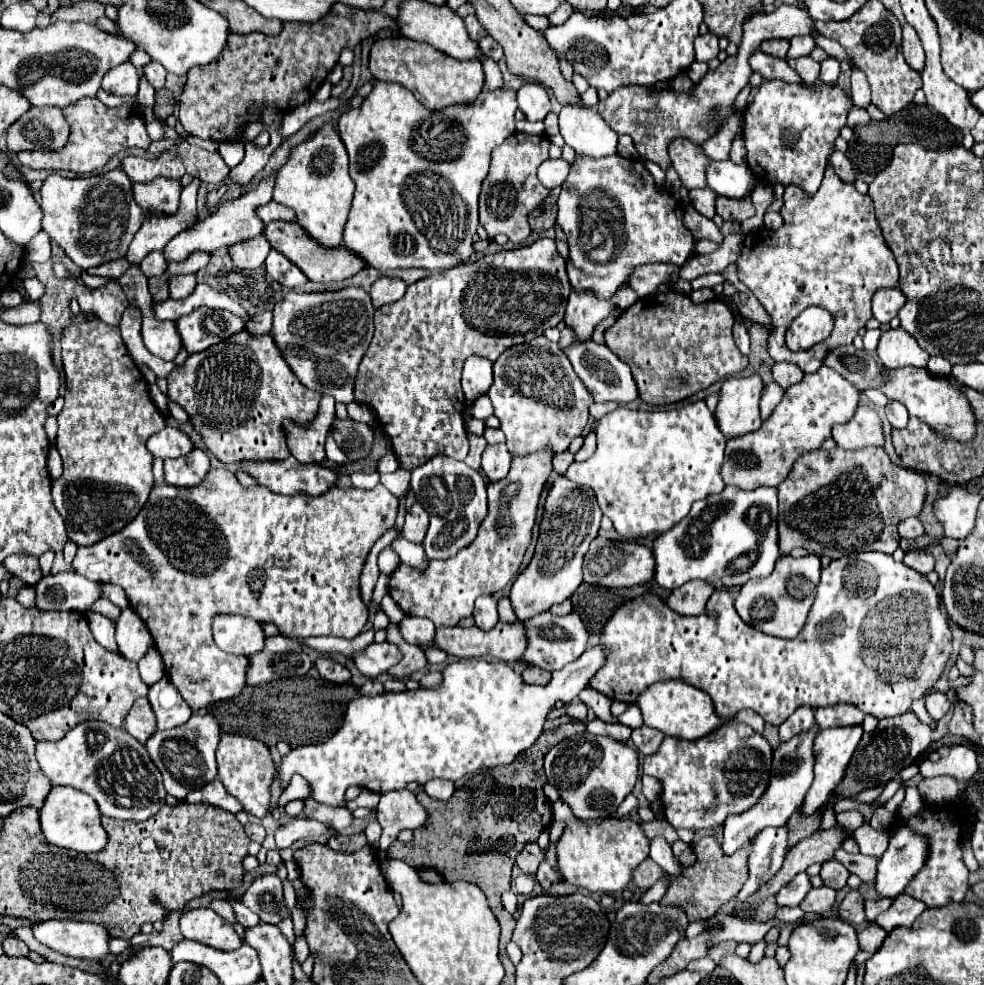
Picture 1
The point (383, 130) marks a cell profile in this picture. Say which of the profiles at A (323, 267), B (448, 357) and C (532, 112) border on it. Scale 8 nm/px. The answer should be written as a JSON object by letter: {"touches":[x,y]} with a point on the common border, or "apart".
{"A":{"touches":[355,254]},"B":{"touches":[453,266]},"C":{"touches":[516,100]}}

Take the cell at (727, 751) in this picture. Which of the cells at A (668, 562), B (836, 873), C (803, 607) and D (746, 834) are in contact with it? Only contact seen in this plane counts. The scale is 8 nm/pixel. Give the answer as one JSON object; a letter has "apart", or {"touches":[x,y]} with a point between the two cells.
{"A":"apart","B":"apart","C":"apart","D":{"touches":[761,796]}}

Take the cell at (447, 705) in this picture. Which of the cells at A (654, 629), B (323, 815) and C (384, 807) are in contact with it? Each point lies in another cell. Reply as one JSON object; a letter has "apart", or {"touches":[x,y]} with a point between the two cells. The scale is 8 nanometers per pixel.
{"A":{"touches":[602,665]},"B":{"touches":[324,803]},"C":{"touches":[393,790]}}

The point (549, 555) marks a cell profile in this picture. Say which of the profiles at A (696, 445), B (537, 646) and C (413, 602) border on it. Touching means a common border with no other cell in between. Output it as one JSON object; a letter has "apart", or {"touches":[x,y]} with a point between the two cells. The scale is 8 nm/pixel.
{"A":{"touches":[588,488]},"B":{"touches":[536,615]},"C":{"touches":[512,580]}}

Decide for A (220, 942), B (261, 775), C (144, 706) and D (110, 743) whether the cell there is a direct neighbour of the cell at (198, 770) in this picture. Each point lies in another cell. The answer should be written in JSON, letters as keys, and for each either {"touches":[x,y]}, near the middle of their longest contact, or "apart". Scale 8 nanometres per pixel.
{"A":"apart","B":{"touches":[215,756]},"C":{"touches":[149,737]},"D":{"touches":[157,768]}}

